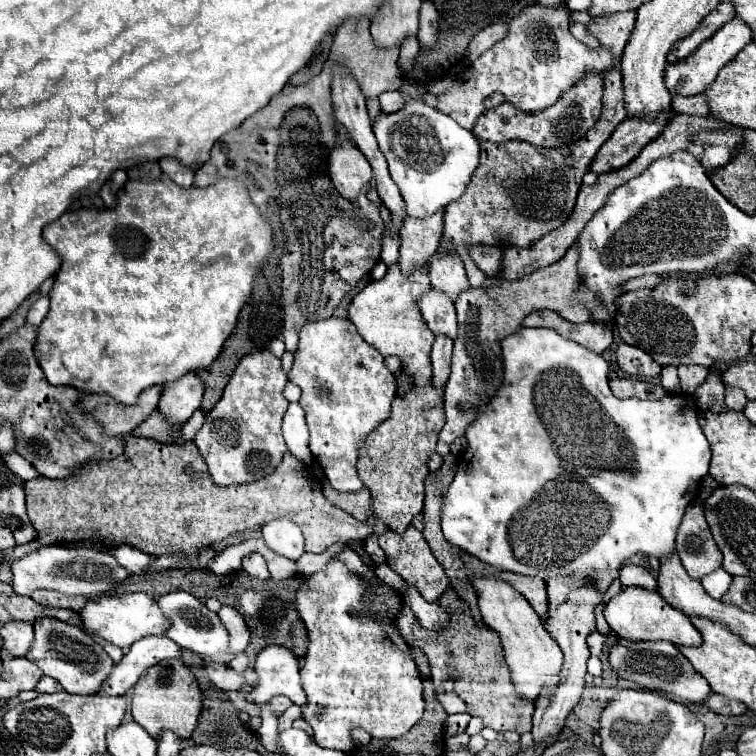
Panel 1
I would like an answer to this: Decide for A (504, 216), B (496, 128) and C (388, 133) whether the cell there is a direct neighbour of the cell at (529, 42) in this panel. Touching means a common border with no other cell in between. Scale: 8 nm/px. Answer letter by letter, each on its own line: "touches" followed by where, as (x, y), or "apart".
A: touches (612, 57)
B: touches (553, 102)
C: touches (452, 118)

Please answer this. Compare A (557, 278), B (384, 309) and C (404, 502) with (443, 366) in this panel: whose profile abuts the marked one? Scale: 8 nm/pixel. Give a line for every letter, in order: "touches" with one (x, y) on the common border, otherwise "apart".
A: touches (450, 365)
B: touches (430, 360)
C: touches (436, 387)

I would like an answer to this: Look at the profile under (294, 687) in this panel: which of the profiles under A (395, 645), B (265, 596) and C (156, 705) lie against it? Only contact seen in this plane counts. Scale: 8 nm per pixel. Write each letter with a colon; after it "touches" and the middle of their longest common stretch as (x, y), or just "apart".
A: touches (301, 678)
B: touches (283, 647)
C: apart

